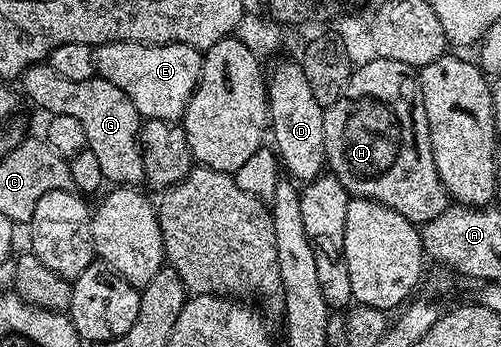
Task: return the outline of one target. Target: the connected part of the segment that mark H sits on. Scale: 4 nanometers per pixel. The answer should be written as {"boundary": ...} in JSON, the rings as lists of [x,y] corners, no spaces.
{"boundary":[[[371,56],[370,61],[366,61],[362,66],[355,68],[348,79],[348,87],[344,87],[344,95],[336,99],[336,103],[325,106],[324,109],[324,151],[326,152],[326,163],[329,172],[337,178],[351,198],[363,197],[369,201],[380,203],[384,207],[392,207],[404,215],[413,225],[419,227],[427,221],[436,219],[436,215],[443,213],[448,204],[448,194],[444,183],[440,183],[440,175],[436,171],[436,163],[432,159],[432,143],[430,142],[430,128],[428,119],[424,111],[424,99],[422,98],[422,88],[416,76],[415,66],[408,63],[396,63],[396,59],[384,59],[383,57]]]}

